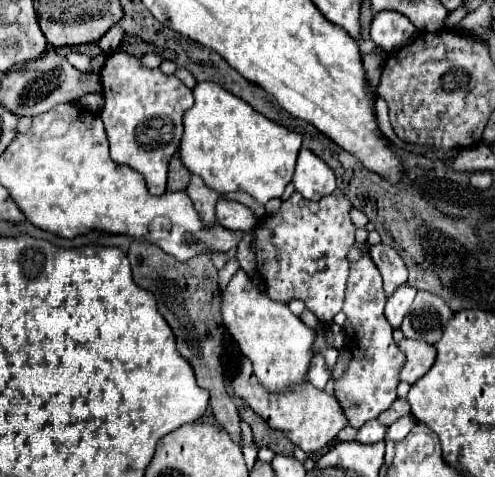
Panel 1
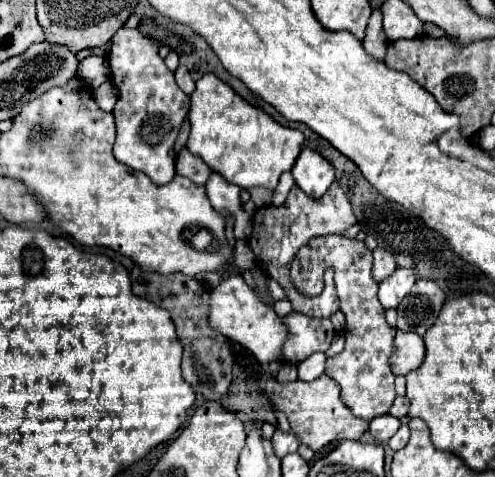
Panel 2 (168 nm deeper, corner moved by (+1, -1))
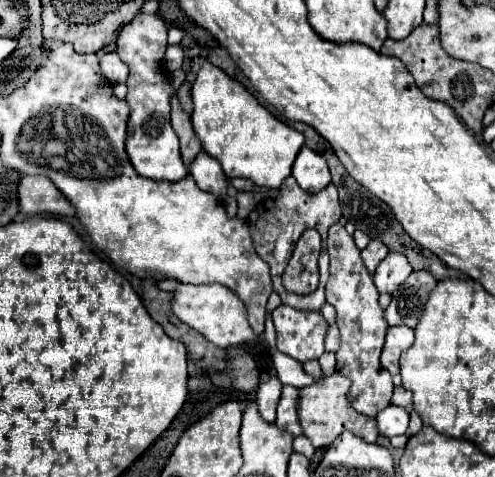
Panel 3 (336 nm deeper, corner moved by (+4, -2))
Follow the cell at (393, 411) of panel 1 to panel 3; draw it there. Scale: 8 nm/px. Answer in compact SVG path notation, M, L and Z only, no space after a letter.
M396 387L392 403L404 407L406 411L412 411L412 393L408 389L404 389L404 387Z

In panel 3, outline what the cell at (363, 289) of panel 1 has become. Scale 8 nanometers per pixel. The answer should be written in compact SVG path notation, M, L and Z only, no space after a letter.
M360 249L348 251L328 251L330 253L330 277L326 285L326 301L336 309L336 323L340 329L340 347L336 351L336 371L352 379L352 407L358 413L376 417L392 399L392 377L380 365L380 351L384 345L384 335L388 323L384 319L384 309L378 303L378 291L372 275L362 263Z

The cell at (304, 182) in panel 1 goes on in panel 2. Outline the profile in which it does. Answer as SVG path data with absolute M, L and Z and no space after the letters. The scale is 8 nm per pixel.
M303 148L293 170L295 184L311 198L321 198L335 180L333 166L315 150Z

